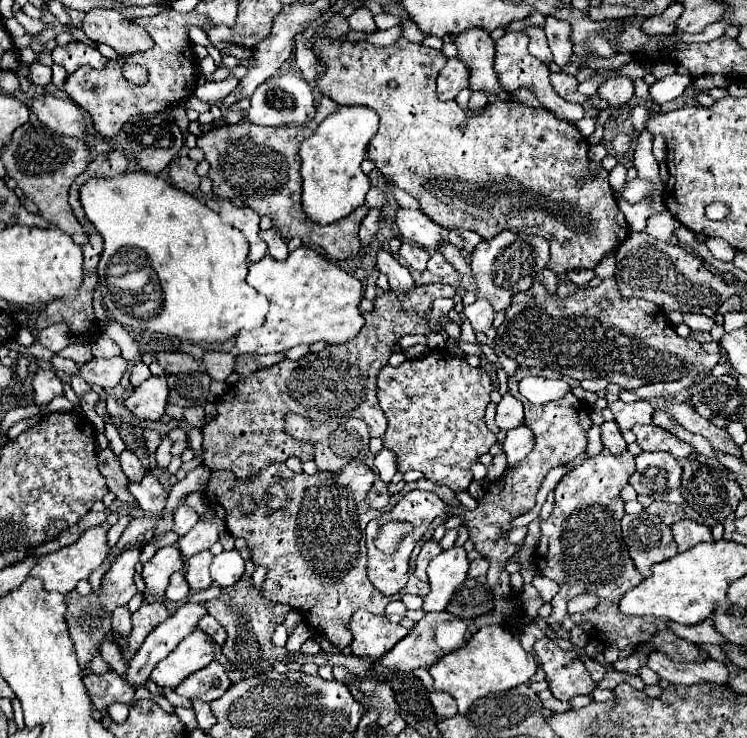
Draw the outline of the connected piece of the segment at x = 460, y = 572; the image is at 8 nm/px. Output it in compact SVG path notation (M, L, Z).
M451 547L443 551L435 559L431 559L427 567L429 575L429 593L423 597L423 611L445 611L453 591L465 581L469 569L469 559L463 547Z

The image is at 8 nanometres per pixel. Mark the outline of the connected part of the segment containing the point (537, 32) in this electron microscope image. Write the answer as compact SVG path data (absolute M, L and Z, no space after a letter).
M527 27L525 33L529 35L529 53L537 59L541 59L543 63L549 63L553 59L547 43L545 43L545 33L541 27Z

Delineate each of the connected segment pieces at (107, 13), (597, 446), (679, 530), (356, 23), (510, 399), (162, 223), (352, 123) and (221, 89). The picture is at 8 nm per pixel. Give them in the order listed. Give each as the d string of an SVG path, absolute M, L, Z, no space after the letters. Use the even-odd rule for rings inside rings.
M93 9L83 19L83 33L97 43L105 43L113 47L119 55L139 53L151 49L151 35L127 21L119 11L113 9Z
M593 425L593 427L589 429L589 433L587 433L587 449L585 449L585 453L587 453L587 457L591 457L591 455L597 455L597 453L601 453L601 451L603 451L601 431L599 431L597 425Z
M683 519L683 521L677 521L671 525L671 531L673 531L673 537L675 537L675 543L677 543L677 549L679 553L695 547L697 543L713 543L713 535L711 535L711 529L707 525L701 525L701 523L695 523L695 521L689 521L689 519Z
M359 7L359 9L349 17L349 25L351 25L353 31L363 31L363 33L373 33L373 31L377 31L371 11L365 9L365 7Z
M505 393L503 399L497 405L495 423L503 431L511 431L511 429L517 429L519 425L523 425L523 405L521 405L521 401L517 401L513 395Z
M127 171L113 179L87 181L81 187L81 205L87 219L105 239L105 249L97 273L103 289L103 303L117 323L131 327L133 333L153 331L195 343L225 343L243 329L255 329L263 325L269 309L267 297L259 295L245 281L249 267L247 239L239 229L229 223L223 223L215 211L211 211L193 195L175 189L161 175ZM113 271L127 271L139 275L135 279L135 289L139 287L139 291L135 291L135 295L125 295L125 291L121 291L119 287L119 277L123 275L113 275Z
M339 107L329 115L315 133L301 143L301 179L303 179L303 211L317 225L335 223L365 203L369 177L361 171L367 145L377 133L379 117L369 107Z
M227 77L227 79L223 79L223 81L219 81L219 83L205 83L205 85L197 87L197 89L195 89L195 95L197 95L201 101L205 101L205 103L215 103L215 101L225 99L231 91L235 91L237 85L239 85L239 79Z

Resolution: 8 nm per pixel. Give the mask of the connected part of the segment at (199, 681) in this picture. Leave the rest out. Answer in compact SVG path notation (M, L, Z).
M211 661L207 667L195 671L195 675L183 679L175 691L181 697L201 699L201 701L211 703L219 699L229 689L229 685L231 681L225 675L225 669L217 661Z

